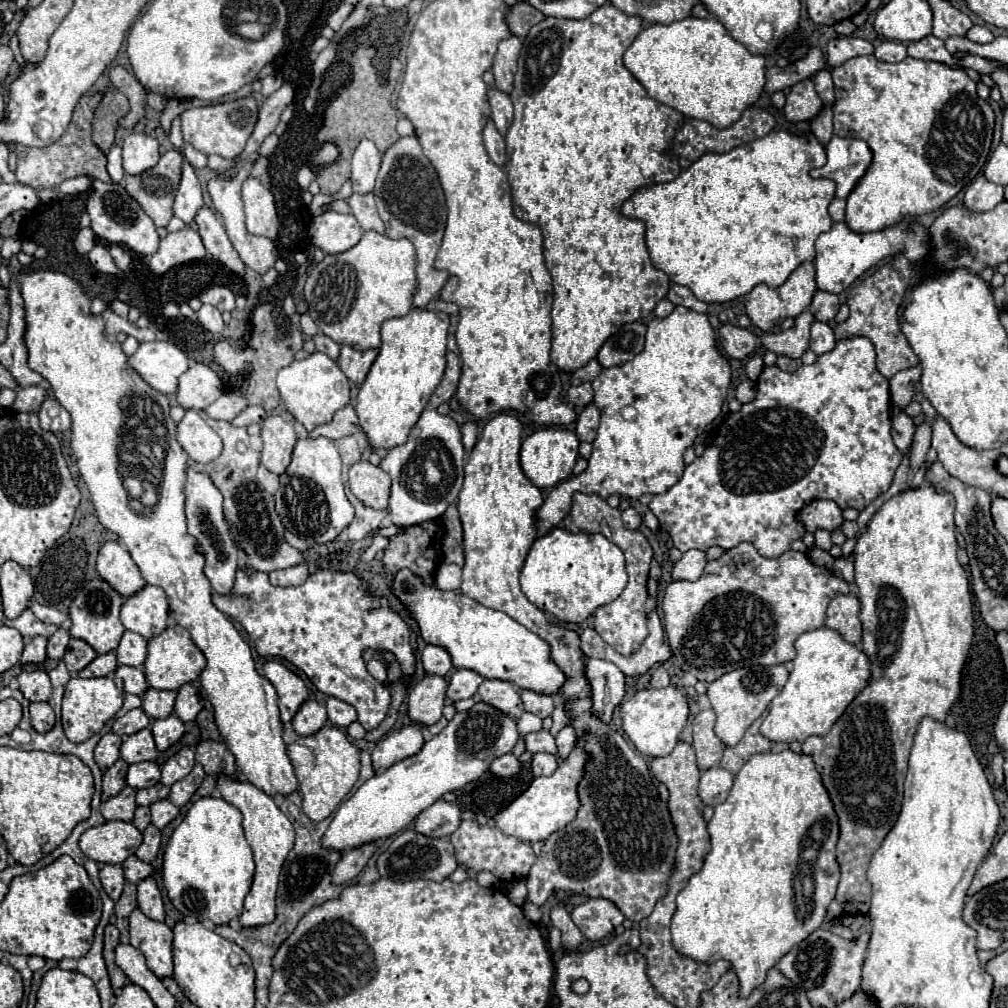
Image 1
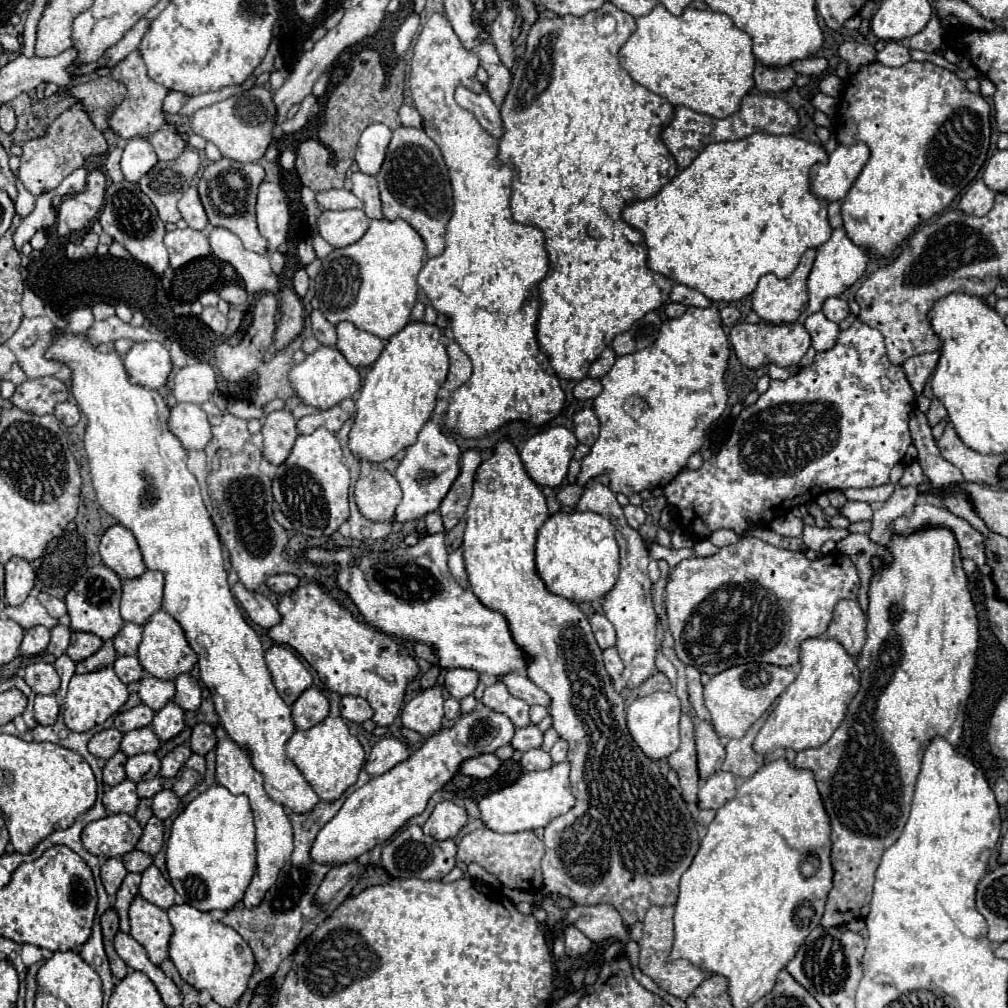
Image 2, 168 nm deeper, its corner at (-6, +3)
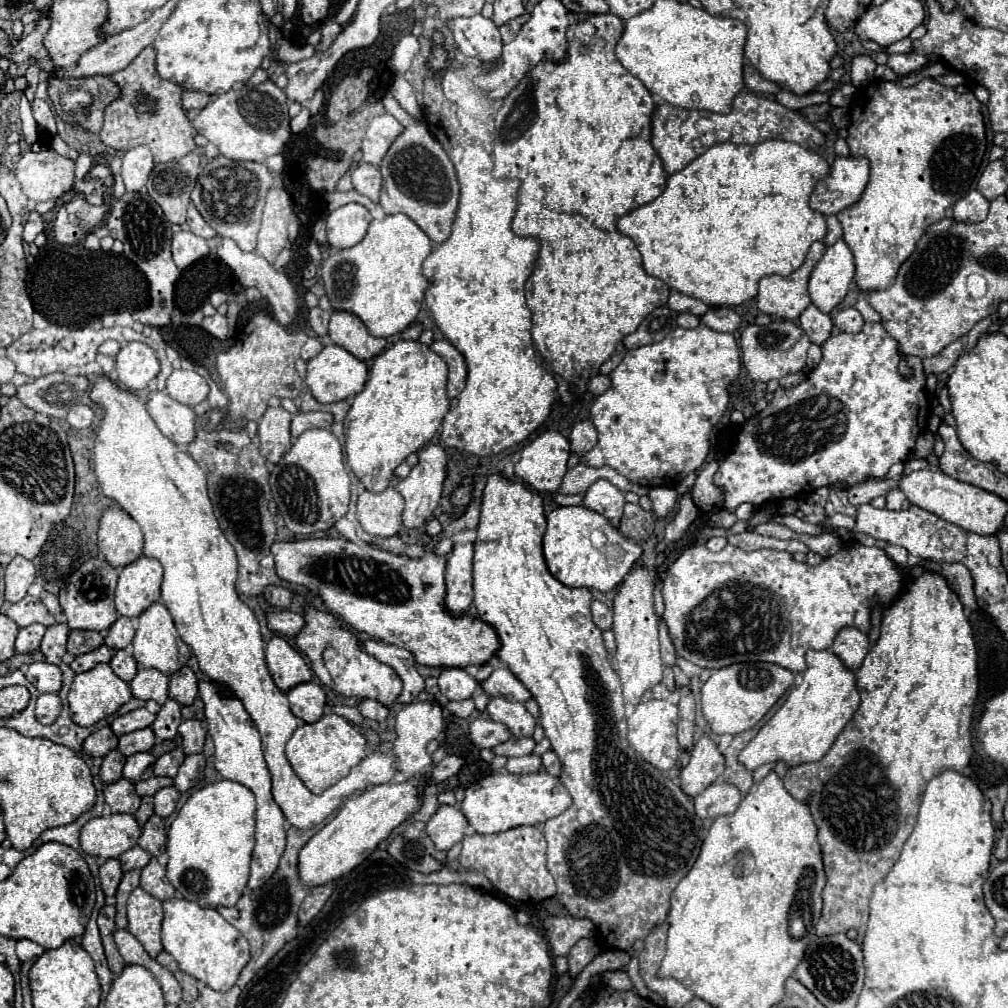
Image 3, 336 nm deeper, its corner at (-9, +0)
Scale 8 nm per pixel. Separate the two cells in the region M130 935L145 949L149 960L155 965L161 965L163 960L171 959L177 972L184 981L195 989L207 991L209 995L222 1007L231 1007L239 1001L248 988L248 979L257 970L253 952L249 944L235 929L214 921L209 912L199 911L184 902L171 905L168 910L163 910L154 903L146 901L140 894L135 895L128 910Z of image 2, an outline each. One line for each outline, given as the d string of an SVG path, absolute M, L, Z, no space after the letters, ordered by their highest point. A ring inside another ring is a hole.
M138 894L131 901L128 917L130 935L143 946L153 964L161 965L169 958L169 940L173 934L167 910Z
M184 902L167 910L173 934L169 940L169 958L184 981L195 989L207 991L222 1007L231 1007L248 988L248 979L257 970L249 944L235 929L214 921L209 912L199 911Z

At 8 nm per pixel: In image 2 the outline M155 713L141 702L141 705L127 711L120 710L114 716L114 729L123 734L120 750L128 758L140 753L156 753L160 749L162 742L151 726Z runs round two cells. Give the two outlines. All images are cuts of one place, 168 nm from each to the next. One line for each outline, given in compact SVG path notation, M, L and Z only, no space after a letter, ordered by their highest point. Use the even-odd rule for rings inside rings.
M141 702L141 705L133 707L127 711L117 712L114 716L114 729L118 729L121 734L134 731L134 729L142 729L143 727L150 727L155 716L155 711L151 707L147 707Z
M152 726L143 727L142 729L134 729L134 731L124 733L120 750L129 758L140 753L156 753L161 744L162 742L153 732Z

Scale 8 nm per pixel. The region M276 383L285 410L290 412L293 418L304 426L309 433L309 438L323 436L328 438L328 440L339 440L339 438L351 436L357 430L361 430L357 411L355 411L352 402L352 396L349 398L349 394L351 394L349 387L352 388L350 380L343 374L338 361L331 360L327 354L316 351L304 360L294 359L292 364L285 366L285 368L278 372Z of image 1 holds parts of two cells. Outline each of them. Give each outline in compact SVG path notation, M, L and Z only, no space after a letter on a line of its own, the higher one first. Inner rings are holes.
M316 351L304 360L294 359L292 364L278 372L276 383L285 410L290 412L307 432L329 423L337 410L352 402L352 396L349 398L349 387L352 388L350 380L343 374L338 361L331 360L323 352Z
M353 402L347 403L344 408L335 412L333 419L327 424L321 424L309 433L309 438L323 436L328 440L339 440L339 438L351 436L357 430L361 430L357 411Z

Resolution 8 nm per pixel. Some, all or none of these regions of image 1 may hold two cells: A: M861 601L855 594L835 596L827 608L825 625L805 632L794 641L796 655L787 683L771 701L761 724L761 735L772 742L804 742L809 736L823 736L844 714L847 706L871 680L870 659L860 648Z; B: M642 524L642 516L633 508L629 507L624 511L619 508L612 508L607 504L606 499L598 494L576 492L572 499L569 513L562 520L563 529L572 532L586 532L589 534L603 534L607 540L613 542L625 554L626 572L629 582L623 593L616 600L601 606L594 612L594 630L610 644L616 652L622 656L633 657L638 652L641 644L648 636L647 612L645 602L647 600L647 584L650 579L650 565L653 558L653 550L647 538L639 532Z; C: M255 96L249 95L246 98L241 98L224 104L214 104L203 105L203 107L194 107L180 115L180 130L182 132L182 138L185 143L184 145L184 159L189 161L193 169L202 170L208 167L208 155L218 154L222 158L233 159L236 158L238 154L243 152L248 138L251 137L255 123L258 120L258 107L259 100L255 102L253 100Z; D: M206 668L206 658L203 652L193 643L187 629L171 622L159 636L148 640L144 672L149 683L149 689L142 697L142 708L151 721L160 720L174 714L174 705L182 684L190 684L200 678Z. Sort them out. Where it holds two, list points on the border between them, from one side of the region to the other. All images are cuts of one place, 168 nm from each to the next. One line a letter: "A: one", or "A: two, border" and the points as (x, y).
A: two, border (825, 625), (836, 629), (848, 641), (859, 645)
B: two, border (622, 511), (621, 519), (623, 523), (630, 529), (637, 529)
C: two, border (185, 144), (190, 143), (207, 155)
D: two, border (149, 687), (162, 689), (175, 691)

